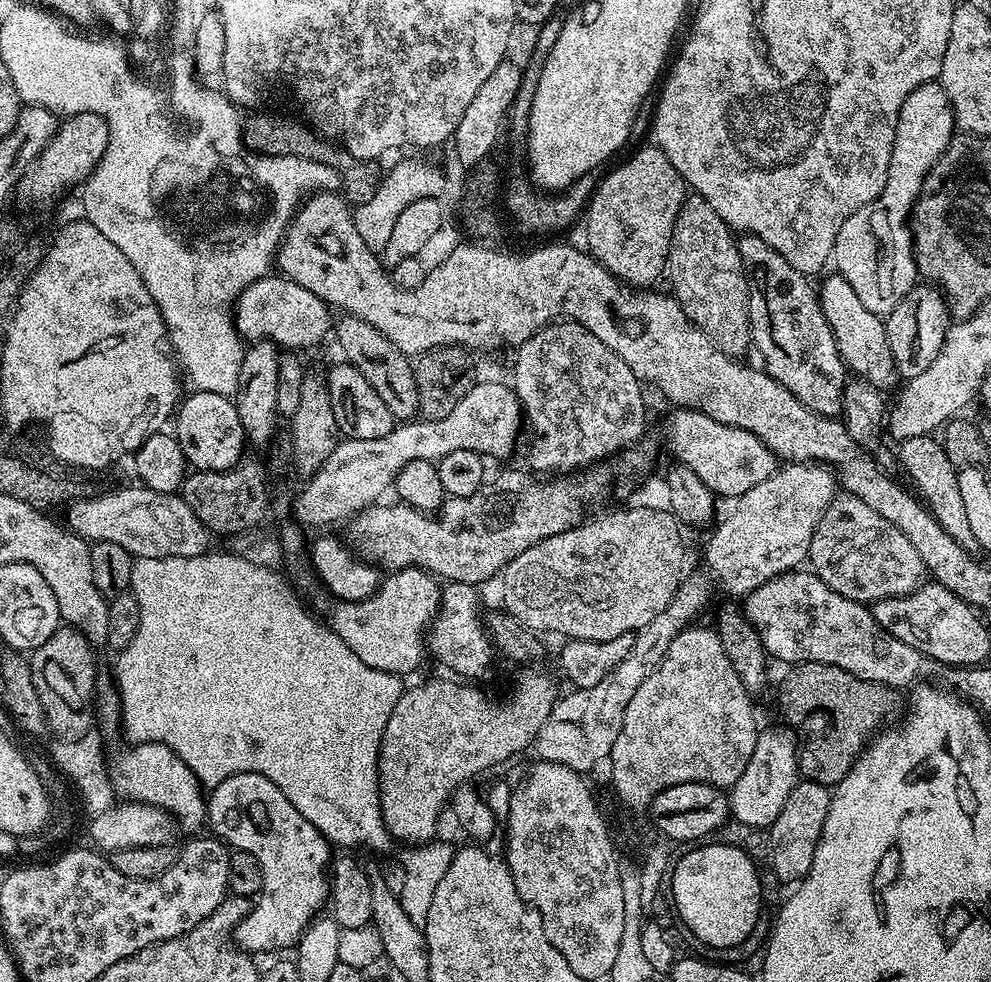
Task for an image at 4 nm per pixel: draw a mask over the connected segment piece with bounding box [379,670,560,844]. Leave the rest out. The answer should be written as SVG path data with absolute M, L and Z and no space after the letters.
M524 670L520 677L517 678L514 688L511 690L508 697L504 700L497 701L494 698L488 698L477 685L461 682L455 679L452 680L430 680L418 686L407 687L402 698L398 700L394 706L393 713L390 714L390 719L386 722L386 730L383 731L382 742L379 750L379 778L380 778L380 808L383 811L384 825L387 826L388 832L391 833L393 839L397 841L404 840L406 844L421 844L429 843L436 835L436 826L442 808L447 807L452 793L460 787L461 784L471 781L472 777L480 774L492 767L495 764L500 764L506 761L509 756L520 753L522 750L528 749L535 743L541 728L547 722L551 710L559 697L559 690L556 690L556 684L544 672L536 672L540 670Z

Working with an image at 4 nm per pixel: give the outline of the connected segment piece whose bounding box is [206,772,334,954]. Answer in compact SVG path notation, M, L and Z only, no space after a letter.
M234 774L226 778L226 782L218 782L218 786L207 793L206 803L207 831L216 839L223 840L229 849L237 853L245 852L260 860L260 901L257 904L255 901L241 918L234 933L237 945L249 954L276 952L279 948L291 949L323 909L320 907L323 904L325 907L329 899L333 845L329 844L328 839L316 827L306 822L306 818L302 818L302 814L298 814L298 810L290 806L286 794L282 794L282 790L278 790L278 786L270 782L270 778L262 778L262 774Z

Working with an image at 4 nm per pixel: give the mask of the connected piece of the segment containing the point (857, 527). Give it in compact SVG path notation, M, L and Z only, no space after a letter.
M847 494L837 495L822 514L822 518L814 530L810 560L811 563L820 564L815 565L814 571L817 576L822 578L822 582L826 582L826 586L830 586L830 590L865 606L891 596L909 596L915 588L920 587L926 576L922 558L918 558L918 550L914 550L914 546L910 546L906 534L902 534L902 530L890 526L890 522L886 522L886 518L882 518L874 510L870 510L870 506L866 506L866 502Z

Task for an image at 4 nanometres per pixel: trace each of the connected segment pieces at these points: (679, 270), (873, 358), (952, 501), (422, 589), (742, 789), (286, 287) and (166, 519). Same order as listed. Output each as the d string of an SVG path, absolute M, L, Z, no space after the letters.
M690 194L684 199L675 219L671 234L671 248L668 251L668 279L672 282L672 294L682 306L683 312L693 325L702 329L716 347L733 358L739 357L751 345L749 326L749 286L741 255L738 254L734 237L728 224L711 209L710 204L701 196Z
M839 274L825 275L824 285L819 285L818 295L822 314L826 314L826 322L830 322L830 330L834 334L834 342L838 346L849 373L859 379L868 380L879 390L887 390L898 380L894 360L890 354L890 344L886 342L884 320L874 315L866 306L862 306L858 294L854 294L850 282Z
M926 435L903 441L899 445L900 452L898 448L899 467L904 467L905 474L912 479L911 487L918 493L919 499L932 513L933 518L940 523L942 530L946 530L946 534L950 534L950 538L954 538L959 544L971 545L973 539L970 522L966 522L966 506L962 506L962 490L958 490L956 467L950 462L943 443L939 439L932 439L936 438Z
M403 568L401 572L394 572L383 577L379 589L373 596L366 597L362 602L353 602L350 600L333 599L332 605L328 608L327 627L331 628L334 634L338 634L338 638L342 638L342 642L346 642L346 646L350 646L350 650L354 650L354 654L358 654L358 658L362 658L362 662L366 666L374 666L374 670L382 670L383 672L392 672L398 677L407 677L407 672L412 672L420 663L423 662L424 656L426 660L426 633L428 627L431 626L432 620L436 617L436 611L440 609L440 589L441 581L433 576L430 572L425 572L422 568Z
M764 732L756 738L754 754L750 754L750 762L746 762L746 770L742 770L742 778L734 782L728 792L728 806L732 820L742 822L746 826L769 829L778 818L786 798L790 798L790 790L801 779L800 760L796 756L796 736L792 732Z
M269 274L261 280L255 280L234 301L236 331L245 341L271 340L284 350L312 348L327 336L329 339L334 328L334 316L331 314L329 305L310 294L306 286L298 286L298 282L289 280L283 274Z
M135 487L71 501L66 508L67 527L89 542L118 542L133 558L190 558L209 551L208 528L183 496Z

